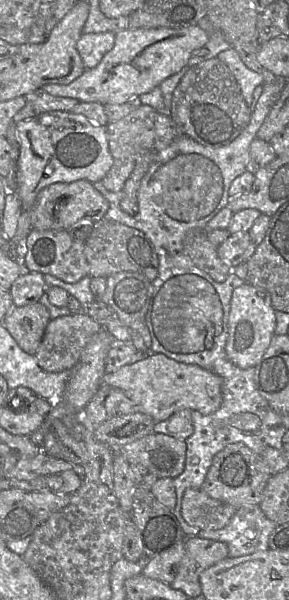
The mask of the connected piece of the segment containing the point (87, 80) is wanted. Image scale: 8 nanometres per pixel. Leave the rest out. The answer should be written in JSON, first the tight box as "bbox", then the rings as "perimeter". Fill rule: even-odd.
{"bbox":[42,25,209,105],"perimeter":[[[198,25],[189,26],[186,28],[180,29],[172,29],[172,28],[148,28],[148,29],[125,29],[115,33],[115,41],[113,48],[107,52],[100,63],[92,68],[92,69],[85,69],[83,74],[75,79],[68,85],[58,85],[58,84],[50,84],[46,85],[42,88],[43,91],[48,93],[51,96],[55,97],[65,97],[65,98],[73,98],[78,100],[79,102],[98,102],[102,105],[106,104],[123,104],[127,101],[130,101],[133,98],[139,98],[140,95],[148,93],[152,91],[154,88],[159,87],[159,85],[167,78],[171,77],[172,75],[181,71],[188,63],[189,59],[192,57],[192,53],[194,50],[204,47],[209,40],[208,34],[200,28]]]}

